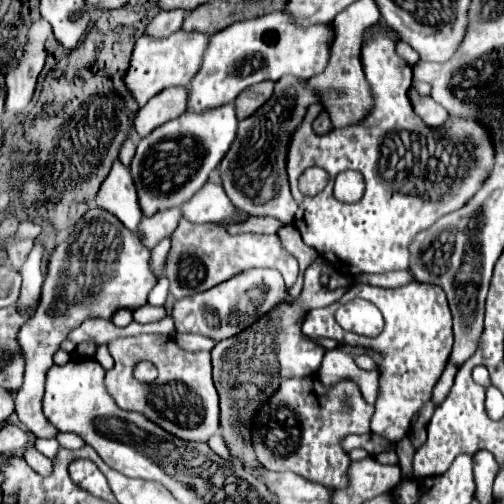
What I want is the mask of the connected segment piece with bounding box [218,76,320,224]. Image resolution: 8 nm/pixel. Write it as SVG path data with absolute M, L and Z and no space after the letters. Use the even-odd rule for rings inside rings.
M282 76L274 84L274 92L252 116L238 124L236 140L220 162L220 180L234 206L250 216L274 216L282 222L292 222L296 214L296 202L290 194L290 182L286 174L288 140L292 132L302 124L306 108L312 102L320 102L320 96L312 92L308 80L296 80L296 76Z

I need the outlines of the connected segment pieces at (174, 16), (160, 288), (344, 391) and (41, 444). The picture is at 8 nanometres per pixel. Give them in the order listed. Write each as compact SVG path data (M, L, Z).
M162 10L144 30L144 34L152 38L168 38L172 32L176 32L182 26L184 10Z
M162 278L162 280L152 288L152 292L150 292L150 296L148 296L148 304L152 304L152 306L164 306L166 296L168 296L168 280Z
M304 376L304 378L290 378L284 380L280 390L276 390L270 400L260 408L260 412L254 418L252 426L252 442L258 460L274 472L296 472L298 476L304 476L306 480L324 484L326 488L344 488L348 484L346 470L350 466L348 454L342 450L340 442L348 434L368 434L370 432L370 418L374 414L374 406L368 406L362 400L360 390L354 382L340 382L332 388L322 386L322 406L318 402L318 376Z
M36 438L34 440L34 446L36 446L36 450L40 450L44 456L48 456L50 460L56 456L56 452L58 452L58 442L56 440L44 440L44 438Z

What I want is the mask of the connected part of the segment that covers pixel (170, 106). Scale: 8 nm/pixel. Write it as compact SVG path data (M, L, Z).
M186 86L168 88L150 98L148 104L138 110L132 126L138 132L138 136L144 138L160 124L166 124L168 120L174 120L184 112L186 112Z

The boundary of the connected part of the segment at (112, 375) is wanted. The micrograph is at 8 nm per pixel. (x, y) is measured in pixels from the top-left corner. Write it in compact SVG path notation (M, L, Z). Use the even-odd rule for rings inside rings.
M164 334L118 338L110 342L108 348L114 358L114 368L106 372L104 384L122 410L142 412L160 428L182 440L206 442L220 430L218 392L212 384L210 352L186 352L174 342L174 338ZM140 360L150 360L158 368L158 378L152 384L140 384L132 378L132 368Z

